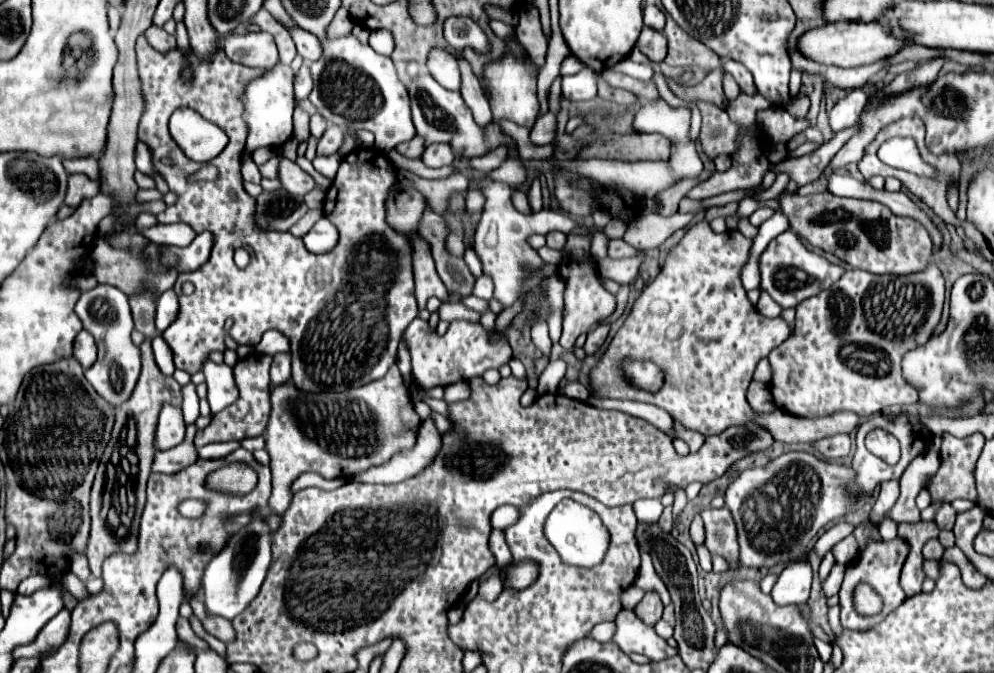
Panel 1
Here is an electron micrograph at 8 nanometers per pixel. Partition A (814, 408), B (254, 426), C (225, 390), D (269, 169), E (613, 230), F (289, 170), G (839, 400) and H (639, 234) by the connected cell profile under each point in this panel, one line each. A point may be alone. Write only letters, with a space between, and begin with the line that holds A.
A G
B
C
D
E
F
H

